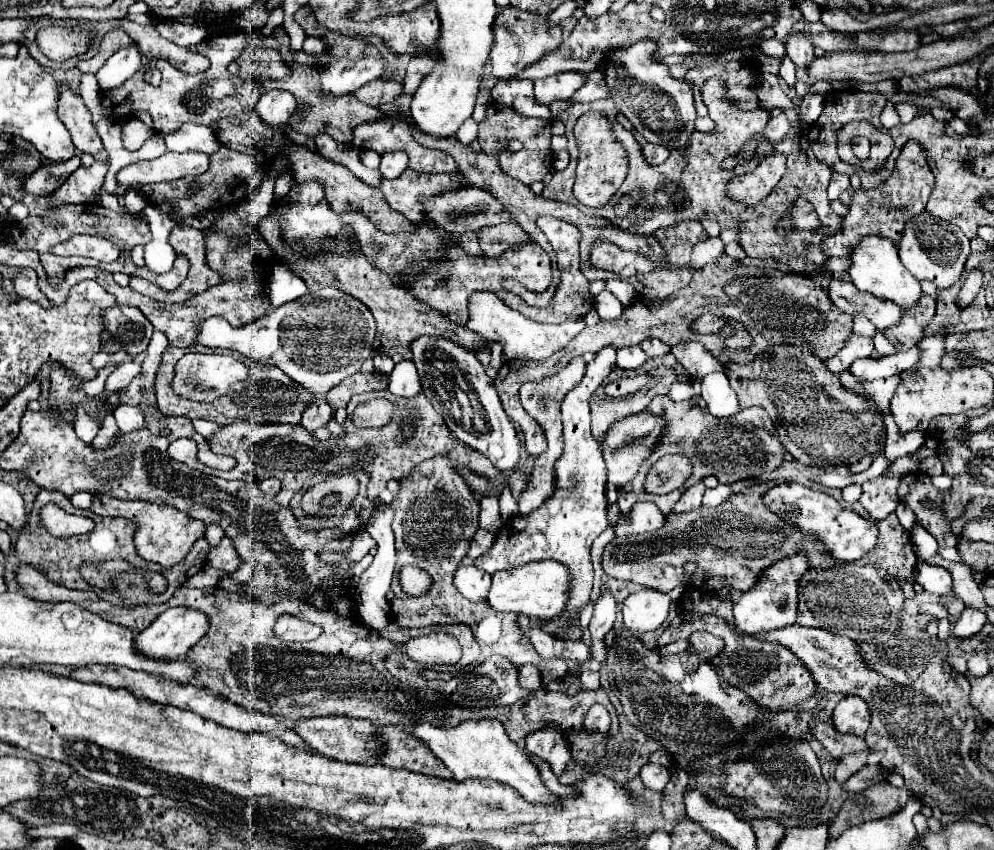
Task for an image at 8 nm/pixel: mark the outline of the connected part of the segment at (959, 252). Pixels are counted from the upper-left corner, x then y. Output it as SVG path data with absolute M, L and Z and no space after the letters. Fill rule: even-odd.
M924 212L904 222L904 232L898 240L898 254L900 262L912 272L912 276L916 276L918 280L930 280L936 286L946 288L958 282L964 262L970 254L970 240L958 226L952 226L952 222L932 218L928 212Z

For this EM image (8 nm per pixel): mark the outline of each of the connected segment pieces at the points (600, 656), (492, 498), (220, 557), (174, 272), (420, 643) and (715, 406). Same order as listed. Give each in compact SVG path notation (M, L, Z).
M602 590L598 600L596 600L596 608L594 608L594 618L590 622L590 634L592 634L592 662L588 662L586 666L590 670L600 670L600 664L604 662L606 656L606 646L602 642L602 638L612 630L614 620L616 620L616 598L612 596L610 590Z
M484 494L480 500L480 526L490 532L499 531L502 526L500 520L500 508L498 508L498 496L496 494Z
M224 536L220 544L210 550L210 554L206 556L206 564L218 570L224 570L228 574L240 566L240 556L236 554L236 548L232 546L232 540L228 536Z
M178 256L176 262L174 262L174 266L172 266L172 270L166 272L166 274L152 274L148 268L138 268L138 266L136 266L138 272L136 272L136 274L128 274L128 276L142 276L142 278L146 278L146 280L158 284L158 286L164 288L164 290L174 290L174 288L186 278L188 268L190 268L188 260L186 260L184 256Z
M430 632L416 636L402 650L415 662L437 665L455 664L460 660L460 644L454 636L446 632Z
M724 372L708 374L708 376L700 378L700 384L702 384L702 398L706 400L708 410L714 416L724 418L724 416L732 416L740 410L736 394L730 388L728 376Z

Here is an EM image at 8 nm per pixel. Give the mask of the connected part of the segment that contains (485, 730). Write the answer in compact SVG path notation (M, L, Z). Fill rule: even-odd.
M484 718L480 722L462 722L454 728L442 728L420 720L412 724L410 732L420 738L438 760L448 766L448 770L454 774L454 780L458 782L466 778L488 778L516 788L528 802L556 802L554 794L548 792L548 788L542 784L536 766L518 748L518 744L506 736L504 726L498 720Z

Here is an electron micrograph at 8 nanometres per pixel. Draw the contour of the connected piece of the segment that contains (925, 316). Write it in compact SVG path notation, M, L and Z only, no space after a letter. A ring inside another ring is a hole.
M922 292L920 302L916 302L912 310L902 310L900 324L890 326L890 330L884 332L884 336L896 346L896 350L908 350L910 346L918 344L924 338L922 330L934 316L934 310L936 310L934 298Z

